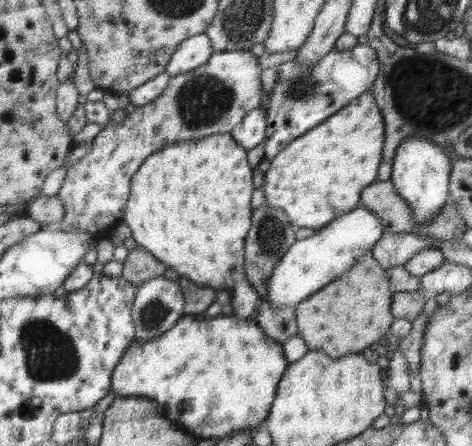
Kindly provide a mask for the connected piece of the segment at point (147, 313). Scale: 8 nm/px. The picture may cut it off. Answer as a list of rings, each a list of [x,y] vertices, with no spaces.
[[[154,277],[137,286],[131,307],[135,339],[156,339],[184,316],[184,294],[178,281]]]

